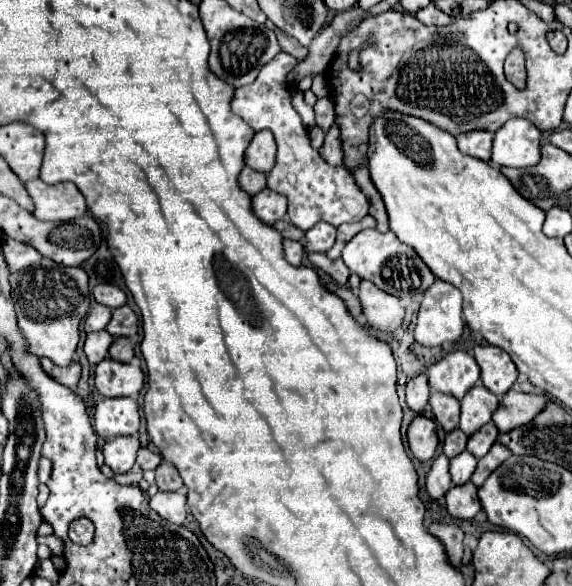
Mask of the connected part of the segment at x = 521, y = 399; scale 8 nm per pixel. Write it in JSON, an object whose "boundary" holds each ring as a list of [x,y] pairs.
{"boundary":[[[509,391],[501,405],[497,407],[493,415],[493,423],[497,425],[499,433],[507,433],[515,427],[521,427],[529,423],[541,409],[545,407],[545,395],[531,395],[531,393],[519,393]]]}

